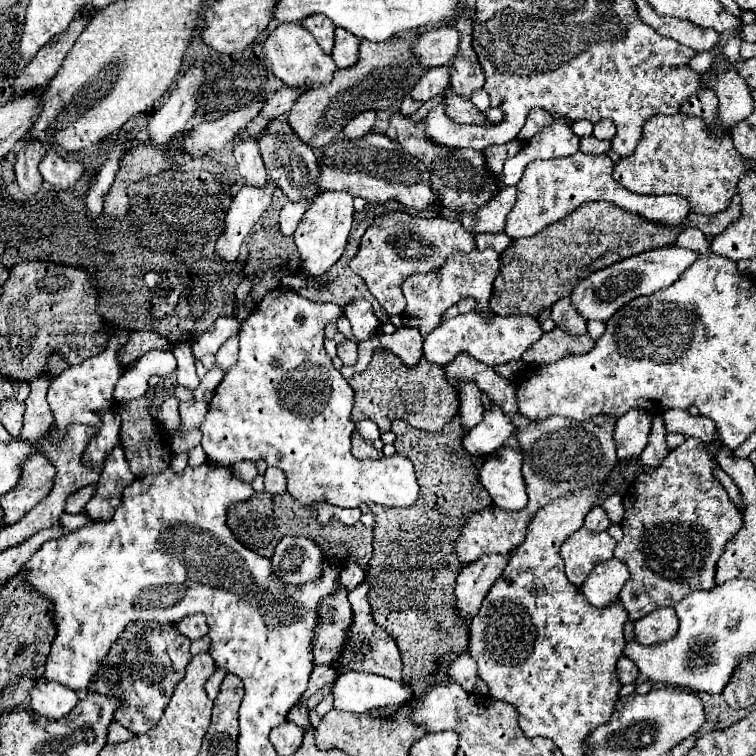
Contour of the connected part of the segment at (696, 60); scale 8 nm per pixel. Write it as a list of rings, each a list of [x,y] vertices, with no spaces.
[[[716,48],[714,50],[710,50],[710,52],[698,52],[688,64],[688,68],[692,70],[692,68],[696,68],[696,72],[706,72],[708,68],[710,68],[710,64],[712,64],[712,60],[714,60],[714,54],[716,54]]]

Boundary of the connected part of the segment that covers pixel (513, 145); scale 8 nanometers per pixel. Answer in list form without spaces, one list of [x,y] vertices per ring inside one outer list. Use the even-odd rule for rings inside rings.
[[[512,140],[508,144],[502,144],[502,146],[488,146],[484,150],[484,160],[486,160],[486,170],[498,178],[502,174],[502,166],[504,166],[504,160],[510,158],[510,156],[516,156],[520,152],[520,140]]]

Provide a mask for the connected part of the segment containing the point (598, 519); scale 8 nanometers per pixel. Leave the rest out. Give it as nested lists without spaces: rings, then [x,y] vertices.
[[[594,506],[590,510],[590,514],[586,516],[586,522],[584,522],[584,526],[588,526],[588,530],[594,530],[594,532],[608,530],[610,524],[612,522],[610,522],[610,518],[608,518],[608,514],[606,514],[606,510],[602,506]]]

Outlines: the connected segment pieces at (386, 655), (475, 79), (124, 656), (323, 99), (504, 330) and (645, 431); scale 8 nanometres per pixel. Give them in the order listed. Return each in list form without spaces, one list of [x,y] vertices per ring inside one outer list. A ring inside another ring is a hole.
[[[362,582],[356,590],[348,592],[348,600],[352,604],[354,610],[354,622],[352,628],[348,632],[348,644],[344,644],[344,652],[340,658],[340,664],[334,664],[336,670],[342,672],[350,672],[350,670],[358,670],[358,672],[370,672],[370,674],[378,674],[392,680],[402,680],[402,660],[400,651],[396,642],[392,640],[392,636],[388,638],[388,632],[384,632],[380,626],[376,626],[376,622],[370,616],[370,604],[368,604],[368,586]]]
[[[464,6],[464,14],[454,22],[454,28],[460,34],[458,52],[450,62],[450,86],[456,94],[470,98],[474,90],[484,86],[484,72],[478,64],[476,52],[472,48],[472,12],[470,6]]]
[[[132,622],[126,626],[126,630],[120,634],[120,638],[112,644],[108,654],[98,660],[100,670],[92,674],[92,680],[86,688],[86,692],[98,692],[104,696],[114,694],[116,700],[120,700],[120,706],[114,710],[114,720],[120,722],[126,728],[134,728],[134,734],[144,734],[150,728],[154,728],[168,706],[172,692],[176,684],[184,678],[186,674],[186,664],[190,664],[192,654],[190,654],[190,640],[182,636],[176,626],[170,624],[160,624],[160,622]],[[108,662],[118,662],[116,666],[120,668],[120,682],[112,686],[104,670],[108,668]],[[132,664],[134,666],[132,670]]]
[[[406,32],[404,36],[396,36],[396,40],[386,42],[362,42],[360,44],[360,60],[346,70],[336,70],[332,82],[324,84],[324,88],[312,88],[312,92],[304,92],[294,106],[290,108],[286,120],[294,134],[312,148],[322,148],[332,142],[344,126],[366,110],[386,110],[394,106],[398,100],[410,94],[416,82],[424,72],[412,64],[412,52],[408,52],[408,44],[412,36],[418,32]]]
[[[468,312],[468,314],[446,320],[440,328],[436,328],[436,332],[428,334],[424,342],[424,354],[430,362],[440,366],[448,364],[448,360],[452,360],[452,356],[460,352],[472,354],[482,364],[498,366],[498,364],[520,358],[540,336],[542,336],[540,322],[528,320],[528,316],[512,316],[512,318],[494,316],[492,320],[484,320],[476,312]]]
[[[646,410],[626,412],[616,420],[614,442],[618,458],[636,458],[648,444],[652,414]]]

